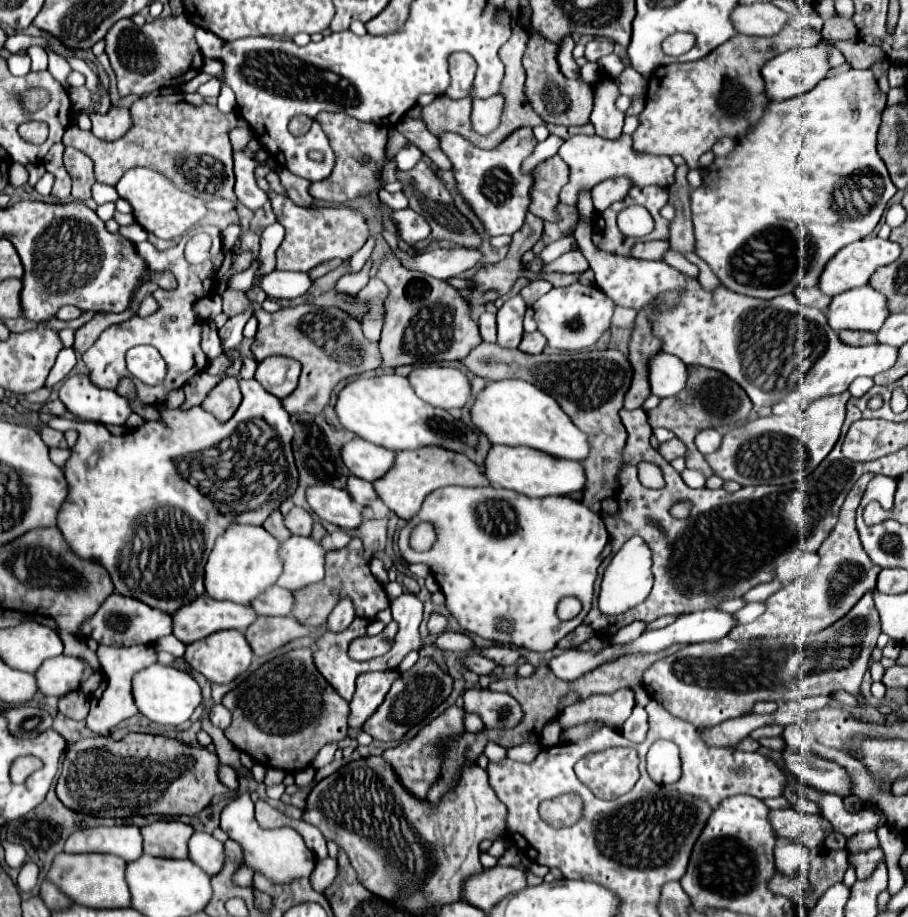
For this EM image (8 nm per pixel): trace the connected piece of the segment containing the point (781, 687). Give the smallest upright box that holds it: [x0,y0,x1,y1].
[643,591,881,729]

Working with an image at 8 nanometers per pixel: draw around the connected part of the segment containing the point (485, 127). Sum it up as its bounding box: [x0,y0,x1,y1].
[471,95,505,135]

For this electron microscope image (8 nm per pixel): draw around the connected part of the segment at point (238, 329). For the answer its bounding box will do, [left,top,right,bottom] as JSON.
[219,307,253,351]

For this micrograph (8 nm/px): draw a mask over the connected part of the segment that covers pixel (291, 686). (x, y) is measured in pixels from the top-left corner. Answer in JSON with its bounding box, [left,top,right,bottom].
[223,649,349,773]

